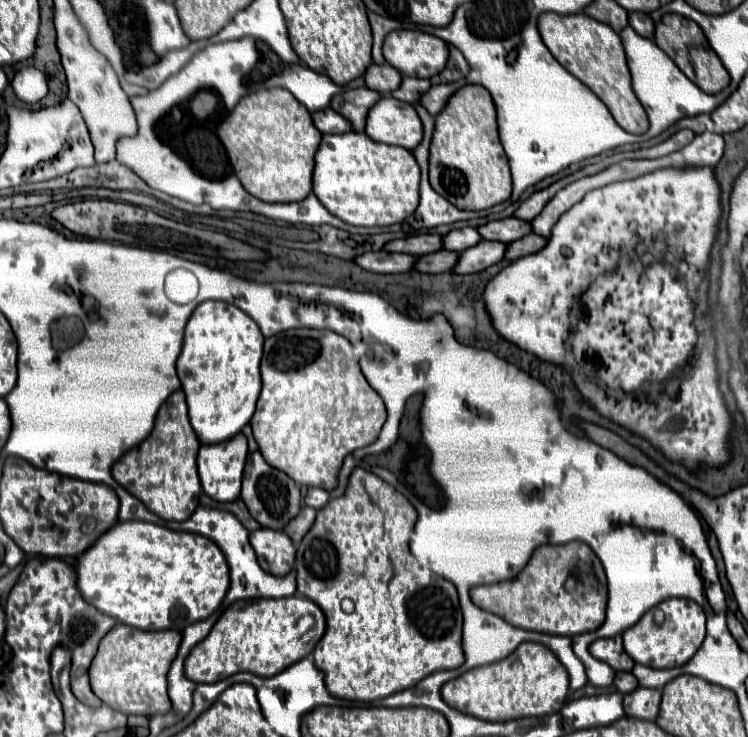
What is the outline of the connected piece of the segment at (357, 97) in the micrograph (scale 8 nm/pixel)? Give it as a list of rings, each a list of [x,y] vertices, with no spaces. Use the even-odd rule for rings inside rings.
[[[361,87],[361,89],[351,89],[345,93],[339,93],[337,97],[333,97],[331,107],[337,109],[337,113],[341,113],[347,121],[353,121],[353,131],[361,133],[365,129],[367,111],[379,99],[381,99],[381,95],[377,91]]]

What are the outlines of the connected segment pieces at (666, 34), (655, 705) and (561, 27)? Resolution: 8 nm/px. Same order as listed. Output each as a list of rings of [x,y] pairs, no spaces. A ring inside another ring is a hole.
[[[677,13],[663,15],[663,19],[655,25],[653,39],[655,39],[657,47],[661,51],[665,51],[673,59],[673,63],[677,63],[677,67],[685,73],[685,77],[691,79],[695,85],[699,85],[699,89],[703,89],[705,93],[719,93],[723,87],[729,85],[729,73],[717,59],[715,51],[709,49],[709,43],[703,37],[703,31],[691,19],[677,15]]]
[[[637,687],[633,693],[623,695],[625,715],[635,717],[635,719],[655,721],[657,713],[659,713],[659,703],[661,703],[661,691],[659,689]]]
[[[543,13],[539,17],[539,35],[547,45],[549,53],[581,83],[585,83],[611,111],[613,119],[627,133],[645,133],[649,129],[647,115],[631,89],[631,75],[625,61],[625,51],[619,35],[609,29],[609,25],[599,23],[583,13],[559,15],[559,13]]]

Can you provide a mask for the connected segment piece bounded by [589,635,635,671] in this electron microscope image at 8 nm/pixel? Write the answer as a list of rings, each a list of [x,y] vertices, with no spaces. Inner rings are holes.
[[[621,635],[611,637],[611,639],[597,639],[591,647],[589,653],[599,659],[605,661],[611,669],[615,671],[631,671],[633,669],[633,661],[629,659],[629,655],[623,651],[623,643],[621,643]]]

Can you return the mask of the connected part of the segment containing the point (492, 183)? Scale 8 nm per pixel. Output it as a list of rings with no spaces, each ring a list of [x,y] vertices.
[[[461,87],[435,117],[433,139],[429,145],[429,183],[449,203],[469,211],[489,209],[509,199],[509,165],[497,137],[495,105],[485,87]]]

